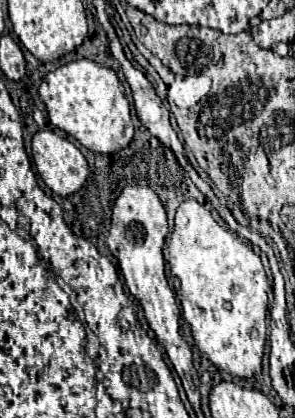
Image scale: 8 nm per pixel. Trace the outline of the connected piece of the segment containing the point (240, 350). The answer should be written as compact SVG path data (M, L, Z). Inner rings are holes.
M190 199L180 203L174 219L174 229L168 243L170 273L178 285L178 299L182 303L182 315L192 329L196 347L220 369L230 375L248 379L262 371L262 355L266 343L266 311L268 311L268 289L270 283L264 273L260 255L242 241L236 233L216 223L212 213L198 201Z

